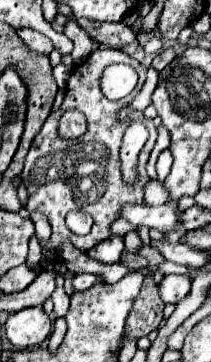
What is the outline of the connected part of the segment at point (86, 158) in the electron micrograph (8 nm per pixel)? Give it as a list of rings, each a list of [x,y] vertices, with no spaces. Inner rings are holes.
[[[97,49],[97,51],[93,51],[83,63],[79,63],[79,65],[73,69],[73,75],[71,75],[71,79],[69,79],[69,85],[67,85],[65,99],[63,99],[61,107],[47,117],[45,125],[41,127],[41,131],[37,133],[37,137],[33,139],[33,145],[31,145],[31,149],[29,149],[27,157],[25,157],[25,167],[23,167],[23,171],[21,171],[21,183],[23,183],[23,185],[27,187],[27,191],[29,191],[29,199],[27,199],[27,203],[25,203],[25,209],[27,209],[27,211],[39,211],[39,213],[43,213],[43,215],[49,219],[53,233],[51,233],[51,239],[49,239],[49,243],[47,243],[47,249],[53,253],[55,261],[61,259],[61,257],[59,257],[59,251],[61,251],[61,247],[63,247],[65,241],[69,241],[75,249],[79,249],[79,251],[85,253],[85,251],[89,251],[91,247],[95,247],[97,243],[101,243],[103,239],[109,237],[109,227],[111,227],[111,223],[119,217],[123,205],[143,205],[143,189],[145,189],[145,185],[149,183],[149,175],[147,175],[145,169],[141,169],[141,161],[143,161],[145,165],[147,165],[147,161],[149,161],[151,149],[153,149],[153,145],[155,145],[155,141],[157,141],[157,127],[153,125],[151,119],[145,119],[143,111],[129,111],[129,115],[127,115],[125,119],[119,119],[119,111],[121,111],[123,107],[127,107],[127,105],[135,99],[135,95],[139,93],[139,89],[141,89],[143,83],[145,83],[145,75],[147,75],[147,69],[145,69],[143,65],[139,65],[135,59],[131,59],[129,55],[125,55],[123,51],[115,51],[115,49]],[[111,63],[127,63],[127,65],[131,65],[131,67],[139,73],[139,83],[137,83],[137,87],[133,89],[133,93],[131,93],[129,97],[125,97],[125,99],[119,99],[119,101],[109,101],[109,99],[105,99],[105,95],[101,93],[101,87],[99,87],[101,73],[103,73],[103,69],[105,69],[107,65],[111,65]],[[67,109],[79,109],[79,111],[87,117],[89,129],[87,129],[87,133],[85,133],[83,137],[79,137],[79,139],[69,139],[69,141],[67,141],[67,139],[61,139],[61,137],[57,135],[59,117],[61,117]],[[133,121],[145,121],[145,127],[149,129],[149,141],[145,143],[145,153],[141,153],[141,161],[139,161],[139,181],[137,181],[137,185],[131,187],[131,185],[127,185],[127,183],[121,179],[119,147],[121,147],[121,139],[123,139],[125,129],[127,129],[129,123],[133,123]],[[73,209],[81,209],[81,211],[85,211],[85,213],[89,213],[89,215],[93,217],[93,229],[91,229],[91,233],[89,233],[87,237],[77,237],[77,235],[73,235],[73,233],[65,227],[65,215],[67,215],[69,211],[73,211]]]

